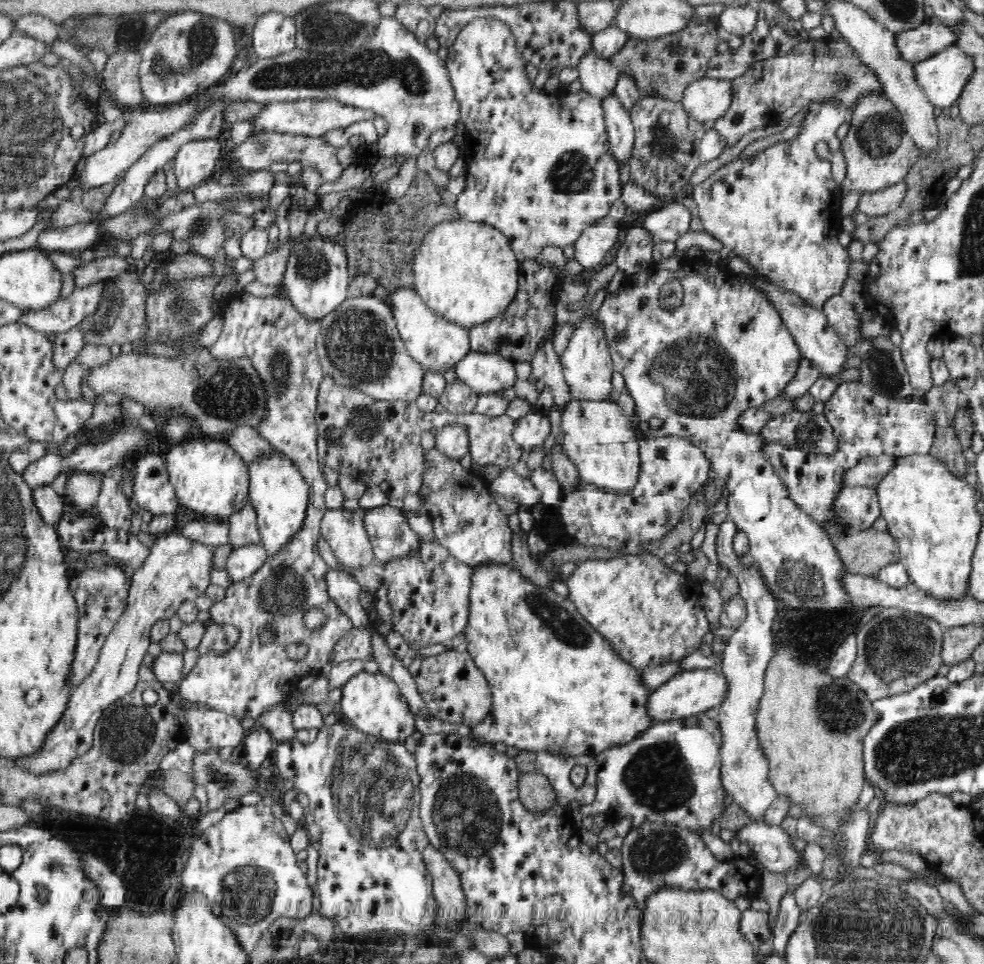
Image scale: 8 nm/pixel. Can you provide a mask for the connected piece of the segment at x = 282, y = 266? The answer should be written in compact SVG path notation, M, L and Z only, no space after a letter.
M289 238L280 248L280 252L266 254L265 258L254 262L256 279L264 286L281 285L288 267L290 254L294 254L294 248L299 238Z

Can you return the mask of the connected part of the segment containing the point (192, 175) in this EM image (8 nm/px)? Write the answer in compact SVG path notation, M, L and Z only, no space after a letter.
M216 139L185 142L174 156L174 174L180 189L197 187L216 176L216 164L225 145Z

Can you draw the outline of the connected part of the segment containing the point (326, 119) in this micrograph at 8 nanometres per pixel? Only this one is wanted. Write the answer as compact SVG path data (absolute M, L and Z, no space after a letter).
M302 99L285 103L270 103L258 112L253 130L266 129L324 138L333 131L339 132L341 128L346 128L354 122L362 122L374 114L375 112L366 111L358 106L344 104L338 99Z

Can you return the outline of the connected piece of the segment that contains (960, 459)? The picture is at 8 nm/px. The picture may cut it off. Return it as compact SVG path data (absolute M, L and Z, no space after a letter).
M935 426L933 443L929 454L949 465L959 477L964 477L967 468L966 459L962 455L963 449L953 426L946 428Z

